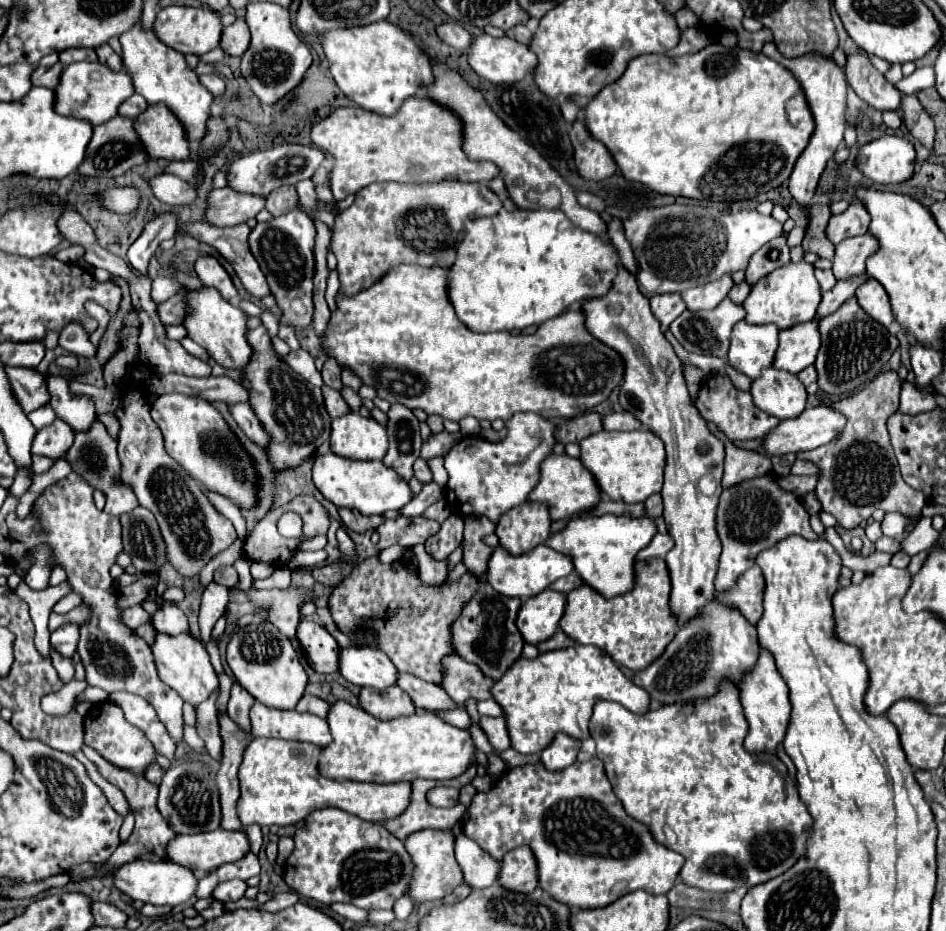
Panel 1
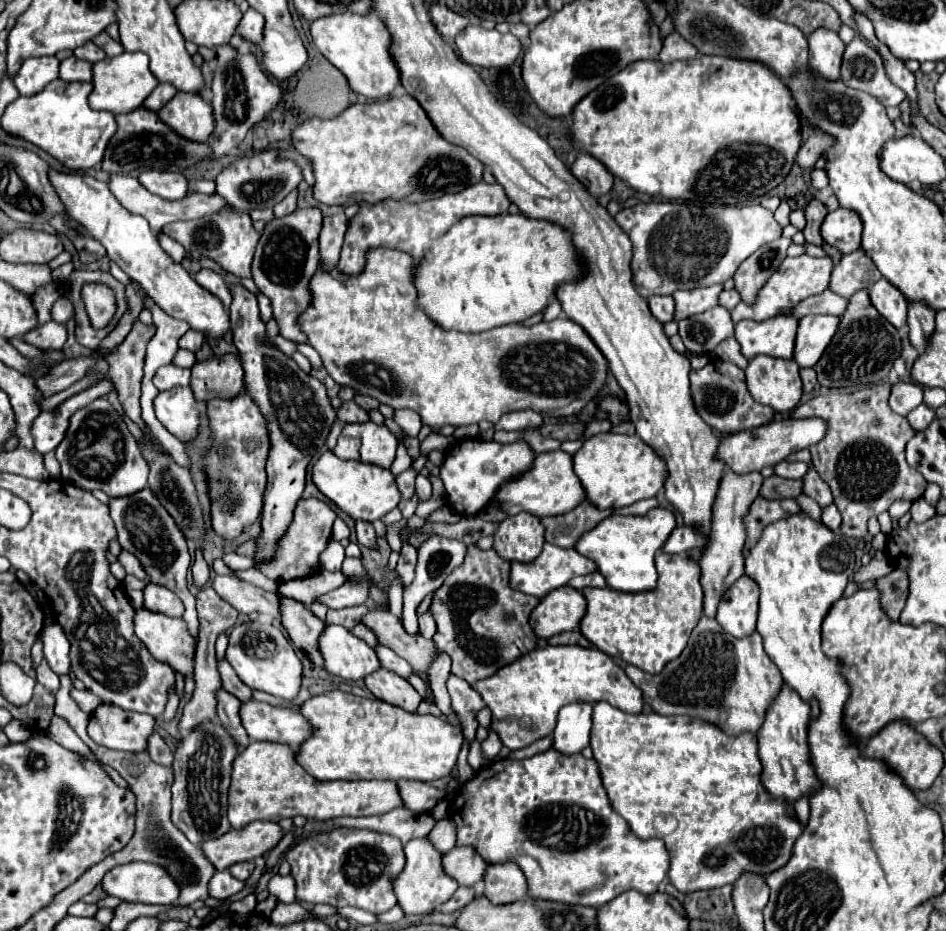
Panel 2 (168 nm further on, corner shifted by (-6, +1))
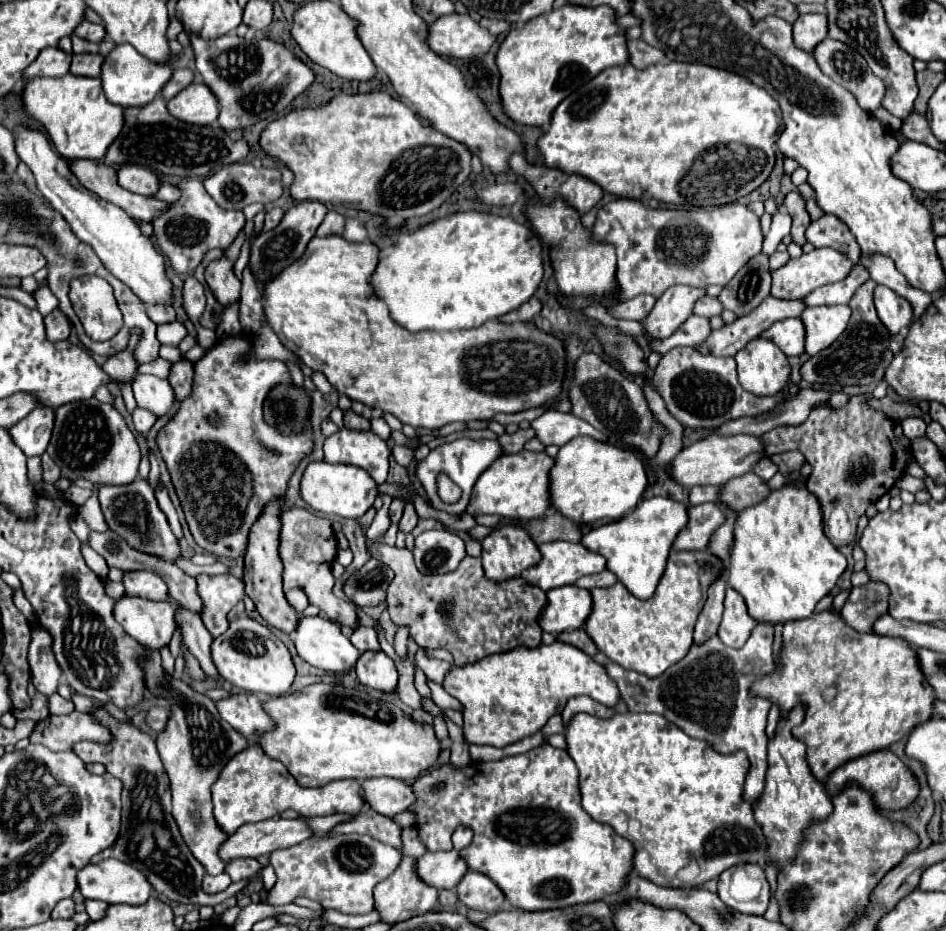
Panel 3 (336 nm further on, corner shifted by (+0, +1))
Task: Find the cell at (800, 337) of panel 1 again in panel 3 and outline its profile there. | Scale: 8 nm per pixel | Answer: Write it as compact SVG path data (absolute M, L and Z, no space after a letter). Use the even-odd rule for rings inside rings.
M847 305L807 307L805 315L801 315L805 325L805 355L811 357L829 347L845 331L849 315Z

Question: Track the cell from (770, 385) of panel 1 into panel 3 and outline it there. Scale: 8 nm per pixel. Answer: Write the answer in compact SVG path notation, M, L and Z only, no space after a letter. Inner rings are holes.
M769 339L749 341L737 355L739 383L757 397L773 397L791 381L791 365L781 349Z

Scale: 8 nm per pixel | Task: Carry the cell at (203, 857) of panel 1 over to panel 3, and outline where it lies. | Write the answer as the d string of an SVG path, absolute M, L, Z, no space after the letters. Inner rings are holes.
M269 819L259 823L245 823L237 829L237 833L227 837L217 855L225 863L237 857L263 857L275 849L297 845L311 835L313 833L305 827L303 819Z

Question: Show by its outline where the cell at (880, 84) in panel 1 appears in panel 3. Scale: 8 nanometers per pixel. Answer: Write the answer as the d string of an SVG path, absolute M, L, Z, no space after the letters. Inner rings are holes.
M827 37L827 39L823 39L823 41L817 45L813 57L815 57L815 61L819 63L821 71L823 71L827 77L831 77L833 81L837 81L841 87L849 89L849 91L855 95L857 103L859 103L861 107L865 107L865 111L873 113L873 111L877 111L877 109L881 107L883 97L885 97L885 85L883 85L881 79L877 79L877 75L873 75L873 71L869 69L867 61L863 59L863 55L861 55L859 51L855 51L853 47L849 47L849 45L841 43L841 41L835 41L835 39Z

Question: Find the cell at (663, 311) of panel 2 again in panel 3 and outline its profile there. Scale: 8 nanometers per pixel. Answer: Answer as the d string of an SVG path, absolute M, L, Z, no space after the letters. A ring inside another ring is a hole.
M639 295L639 297L633 297L629 301L623 301L615 307L609 307L609 313L613 317L621 317L621 319L635 319L635 321L643 321L651 309L655 307L655 297L653 295Z

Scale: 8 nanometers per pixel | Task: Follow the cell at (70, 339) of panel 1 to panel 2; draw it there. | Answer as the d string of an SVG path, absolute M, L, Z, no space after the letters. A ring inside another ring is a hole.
M61 297L53 303L51 307L51 317L57 321L57 323L67 323L71 317L73 317L73 305L67 297Z

